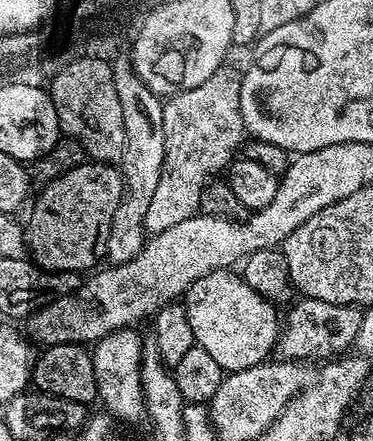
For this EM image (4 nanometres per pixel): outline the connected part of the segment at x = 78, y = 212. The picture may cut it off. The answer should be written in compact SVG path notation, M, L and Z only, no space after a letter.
M67 136L61 137L52 151L39 159L39 166L42 173L57 178L37 196L32 215L26 221L24 245L27 253L45 272L91 271L97 265L96 258L103 259L107 255L106 240L120 203L124 177L115 165L86 161L83 148Z

